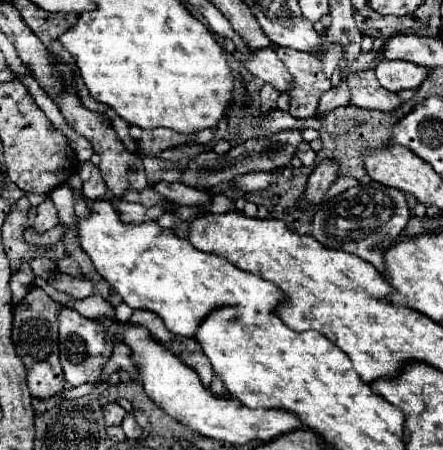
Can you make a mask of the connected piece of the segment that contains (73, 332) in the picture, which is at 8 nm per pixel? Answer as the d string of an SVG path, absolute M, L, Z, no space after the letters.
M63 306L59 310L57 318L59 318L59 358L61 358L65 380L71 386L79 386L85 382L97 382L101 376L101 370L113 350L111 336L105 332L105 328L101 324L81 316L73 308Z

